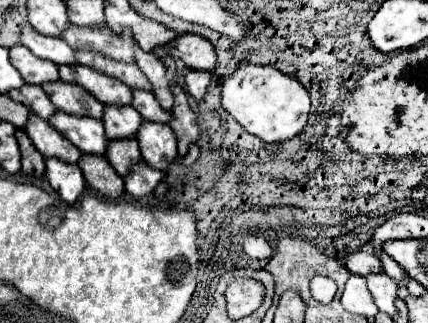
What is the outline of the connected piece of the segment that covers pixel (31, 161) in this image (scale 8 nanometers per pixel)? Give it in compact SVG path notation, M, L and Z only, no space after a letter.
M22 129L16 131L16 139L20 145L20 153L22 153L22 171L30 177L42 177L46 169L42 153L38 153L38 149L32 145L30 137Z

